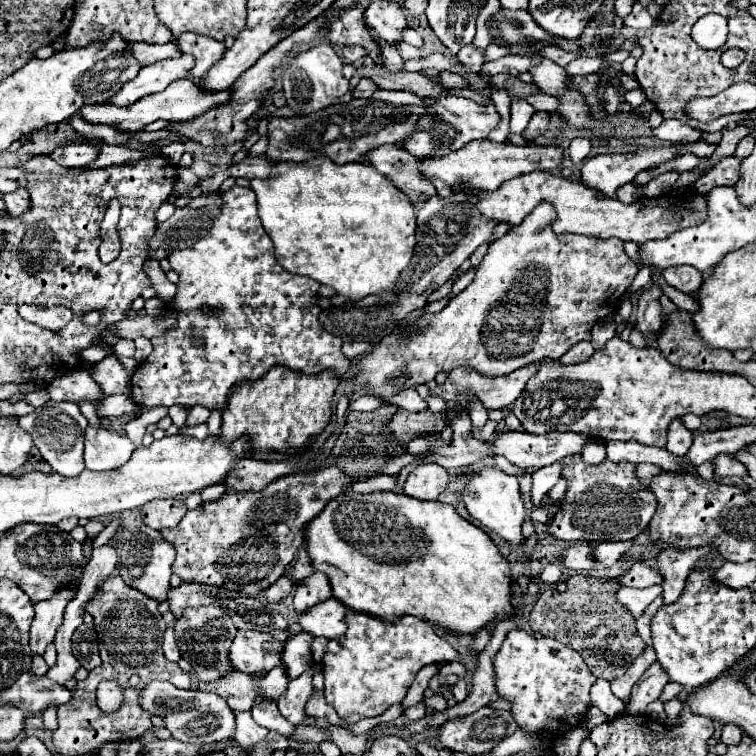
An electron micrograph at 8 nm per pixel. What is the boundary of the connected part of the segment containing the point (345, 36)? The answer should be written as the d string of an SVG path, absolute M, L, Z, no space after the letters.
M350 8L344 14L338 14L334 18L334 22L328 26L326 30L326 38L332 44L338 46L352 46L352 44L360 44L364 50L368 50L368 56L374 62L382 62L382 48L372 40L372 36L368 34L368 30L364 28L362 22L362 8Z

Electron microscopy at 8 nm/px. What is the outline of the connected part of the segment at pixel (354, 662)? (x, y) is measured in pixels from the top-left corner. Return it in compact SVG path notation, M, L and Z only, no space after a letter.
M348 610L346 624L346 634L328 642L322 664L324 698L348 724L380 716L392 704L400 704L422 666L458 661L456 648L438 636L428 622L410 614L400 616L398 622L384 622L372 614Z

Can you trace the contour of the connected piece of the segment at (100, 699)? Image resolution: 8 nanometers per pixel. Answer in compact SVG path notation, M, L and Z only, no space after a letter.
M109 682L108 687L98 687L96 702L104 712L114 712L122 702L122 688L116 682Z

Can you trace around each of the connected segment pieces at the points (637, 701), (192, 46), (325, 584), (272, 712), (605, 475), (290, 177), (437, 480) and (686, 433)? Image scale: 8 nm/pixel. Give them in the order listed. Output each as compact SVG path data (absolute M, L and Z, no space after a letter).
M654 662L644 674L642 678L632 686L632 694L630 700L626 704L626 714L630 716L638 716L646 712L646 706L654 700L658 700L662 688L668 684L668 676L664 674L662 666L658 662Z
M182 34L180 40L178 40L180 48L186 52L186 54L192 54L196 58L196 64L194 68L190 70L192 72L192 78L194 80L200 80L208 74L208 70L224 56L226 48L222 42L216 42L208 36L198 36L198 34Z
M314 572L312 576L304 578L298 584L292 602L294 602L294 610L298 614L304 614L312 606L316 606L328 598L332 598L332 588L330 588L328 578L324 578L324 574L320 574L320 572Z
M258 702L252 706L252 718L256 724L268 728L268 730L276 730L278 734L286 736L286 738L292 738L296 728L280 716L278 708L276 708L276 702Z
M580 456L564 458L566 468L562 476L568 478L568 490L562 498L560 514L550 524L550 534L560 540L586 540L586 542L608 542L608 540L632 540L646 530L654 512L656 498L650 490L644 490L636 478L636 464L630 462L600 462L596 466L582 462Z
M332 162L322 166L294 164L282 174L266 180L252 180L252 190L258 198L258 212L264 230L274 242L278 264L288 272L330 286L338 296L362 300L368 294L392 290L414 256L416 208L402 190L372 166L360 162L348 162L342 166Z
M420 464L408 474L404 482L404 494L418 500L436 500L440 492L444 492L448 482L450 482L450 474L442 466Z
M674 418L670 422L670 448L678 448L674 452L678 452L678 456L684 456L692 444L692 432L684 426L682 418Z

